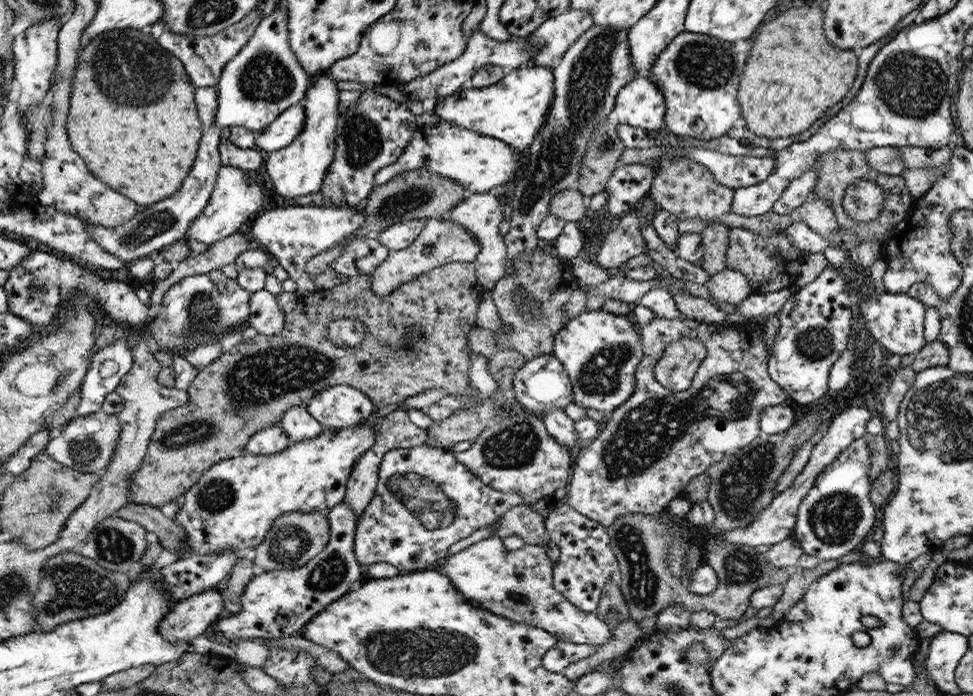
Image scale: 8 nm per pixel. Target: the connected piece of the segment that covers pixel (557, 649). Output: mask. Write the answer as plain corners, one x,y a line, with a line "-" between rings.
556,643
542,657
542,666
555,673
563,673
571,662
579,661
598,651
600,646
594,644

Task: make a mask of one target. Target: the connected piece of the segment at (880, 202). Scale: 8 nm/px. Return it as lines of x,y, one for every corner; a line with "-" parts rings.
858,178
848,184
842,205
852,219
863,228
866,221
874,221
884,207
884,192
874,180

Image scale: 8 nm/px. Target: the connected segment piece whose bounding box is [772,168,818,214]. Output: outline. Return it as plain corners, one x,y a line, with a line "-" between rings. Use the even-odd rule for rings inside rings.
812,168
795,178
774,202
772,211
780,214
788,214
796,207
802,206
809,198
812,198
814,184
818,184
818,171

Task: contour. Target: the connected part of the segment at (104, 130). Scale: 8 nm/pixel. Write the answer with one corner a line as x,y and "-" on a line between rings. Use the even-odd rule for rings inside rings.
129,28
104,31
85,44
74,70
72,94
70,94
72,96
70,98
70,114
68,114
68,136
70,136
72,150
84,158
84,162
88,164
88,170
96,178
106,182
116,192
128,196
139,206
140,204
143,206
160,202
160,200
172,196
182,186
184,178
188,176
188,172
194,164
198,144
202,140
202,124
200,124
198,114
196,114
194,90
197,90
197,88
194,88
194,84
190,82
190,75
186,72
185,64
168,50
163,49
152,35

